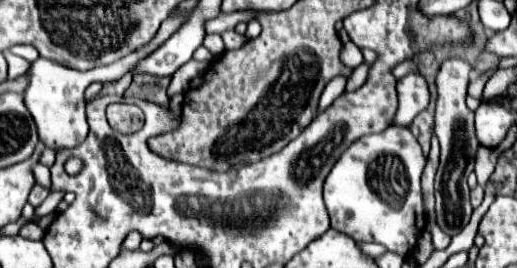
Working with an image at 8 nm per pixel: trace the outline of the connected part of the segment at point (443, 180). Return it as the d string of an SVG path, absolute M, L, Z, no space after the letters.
M448 59L438 73L438 103L436 103L436 137L440 141L440 167L436 173L436 223L438 227L454 237L468 225L472 207L470 207L470 189L466 185L468 175L474 169L476 149L480 147L474 135L474 113L466 107L466 87L470 77L470 65L462 59Z

